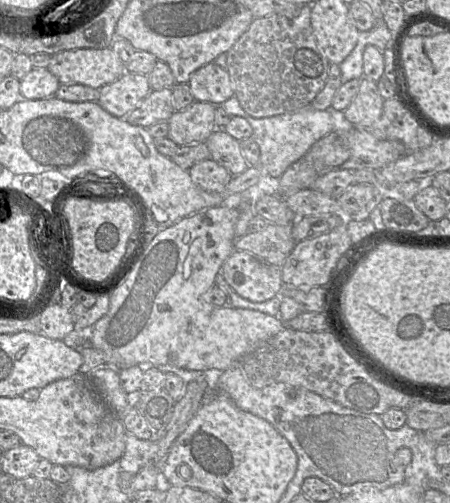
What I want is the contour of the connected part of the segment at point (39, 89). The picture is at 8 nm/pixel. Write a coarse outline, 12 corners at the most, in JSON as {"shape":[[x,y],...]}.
{"shape":[[32,68],[20,80],[21,99],[55,96],[58,78]]}

